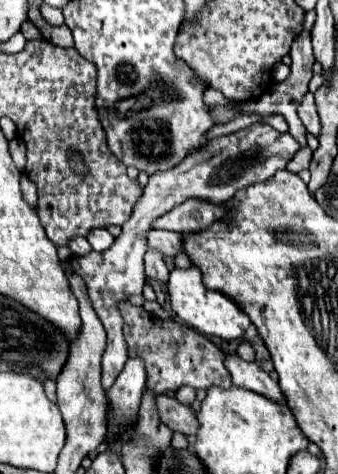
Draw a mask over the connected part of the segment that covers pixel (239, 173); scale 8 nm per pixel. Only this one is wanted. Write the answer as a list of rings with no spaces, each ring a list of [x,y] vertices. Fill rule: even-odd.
[[[253,124],[239,132],[233,132],[223,138],[211,140],[209,146],[201,148],[199,152],[189,154],[177,168],[169,172],[157,172],[149,178],[149,184],[133,208],[133,216],[123,224],[121,236],[115,238],[113,246],[103,252],[91,250],[89,256],[71,258],[73,270],[87,282],[89,298],[97,316],[101,318],[105,332],[107,332],[107,348],[103,354],[103,390],[109,390],[123,370],[127,362],[127,344],[123,340],[123,318],[117,312],[117,304],[125,302],[129,294],[141,294],[145,286],[145,272],[143,272],[143,254],[145,246],[145,232],[151,230],[151,222],[167,212],[171,212],[177,204],[189,198],[203,198],[211,202],[229,200],[237,190],[247,188],[255,182],[269,180],[277,170],[283,170],[291,156],[299,150],[299,144],[293,140],[289,132],[279,134],[275,128],[267,124]]]

